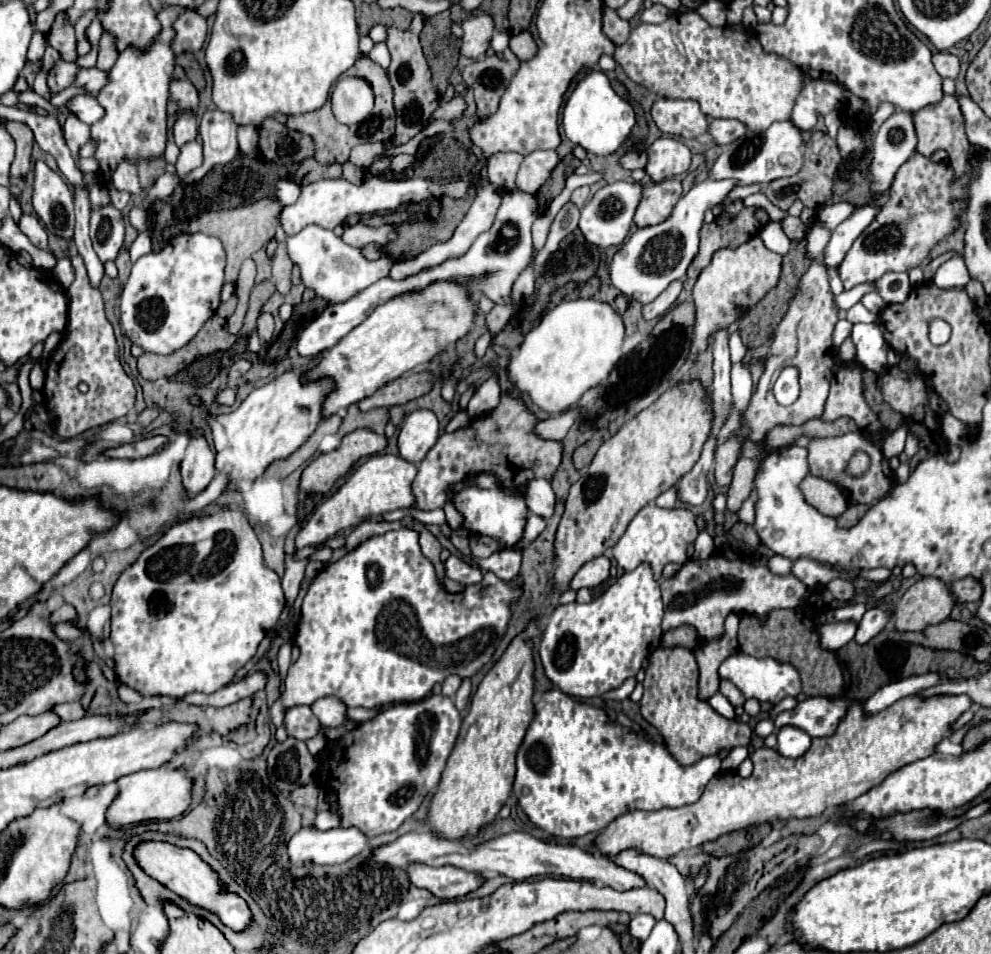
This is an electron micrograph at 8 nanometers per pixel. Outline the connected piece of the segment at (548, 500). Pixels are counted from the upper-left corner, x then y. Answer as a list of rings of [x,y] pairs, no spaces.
[[[546,479],[530,481],[526,485],[524,501],[530,513],[540,515],[542,519],[548,519],[554,513],[554,493],[552,493],[552,485]]]

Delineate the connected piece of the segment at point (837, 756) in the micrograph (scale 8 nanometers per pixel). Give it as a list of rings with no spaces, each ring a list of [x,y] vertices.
[[[908,695],[876,715],[866,715],[860,703],[852,703],[852,709],[848,709],[844,721],[840,721],[840,729],[836,729],[832,737],[814,739],[802,757],[788,759],[776,749],[760,747],[750,753],[754,771],[748,779],[738,777],[738,773],[718,773],[692,805],[620,815],[598,835],[596,847],[604,855],[616,855],[622,849],[634,847],[648,855],[668,859],[680,851],[714,841],[724,833],[752,825],[776,823],[790,817],[818,817],[828,807],[838,807],[864,795],[900,767],[932,755],[934,745],[950,733],[948,727],[970,703],[968,695],[926,699]]]

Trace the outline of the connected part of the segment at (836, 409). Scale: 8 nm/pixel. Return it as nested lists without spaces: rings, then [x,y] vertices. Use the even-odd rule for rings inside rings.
[[[842,367],[836,371],[830,383],[830,395],[822,413],[824,421],[836,421],[840,417],[850,417],[856,425],[874,435],[880,431],[880,421],[874,411],[864,401],[864,383],[860,367]]]

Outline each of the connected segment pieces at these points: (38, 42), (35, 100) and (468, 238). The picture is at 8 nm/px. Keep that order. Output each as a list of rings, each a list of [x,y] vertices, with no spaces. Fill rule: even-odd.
[[[34,33],[32,41],[30,41],[30,47],[28,47],[28,55],[26,55],[28,63],[36,63],[36,61],[42,59],[44,49],[46,49],[46,39],[44,37],[46,35],[42,35],[42,33]]]
[[[28,89],[26,93],[20,93],[18,95],[18,99],[20,99],[20,103],[28,103],[28,105],[38,105],[38,107],[42,107],[42,109],[46,109],[46,111],[50,111],[50,113],[58,113],[58,107],[54,107],[48,99],[44,99],[44,97],[40,97],[40,95],[36,95],[32,89]]]
[[[480,181],[480,185],[476,187],[476,199],[474,199],[474,203],[472,203],[472,207],[470,207],[470,211],[468,211],[466,219],[456,227],[454,235],[452,235],[448,241],[432,245],[428,251],[420,253],[418,257],[414,257],[414,259],[410,259],[410,261],[398,261],[398,263],[394,263],[394,265],[392,265],[392,269],[390,269],[390,277],[392,277],[392,279],[412,277],[412,275],[420,273],[422,269],[436,267],[436,265],[440,265],[440,263],[444,263],[444,261],[448,261],[448,259],[456,259],[456,257],[464,255],[464,253],[472,247],[472,243],[476,241],[476,237],[478,237],[480,233],[484,233],[484,231],[488,231],[488,229],[492,227],[492,221],[494,221],[494,217],[496,217],[498,207],[500,207],[502,197],[500,197],[500,195],[496,195],[496,191],[494,191],[494,189],[490,189],[490,187],[492,187],[492,185],[490,185],[488,181]]]

